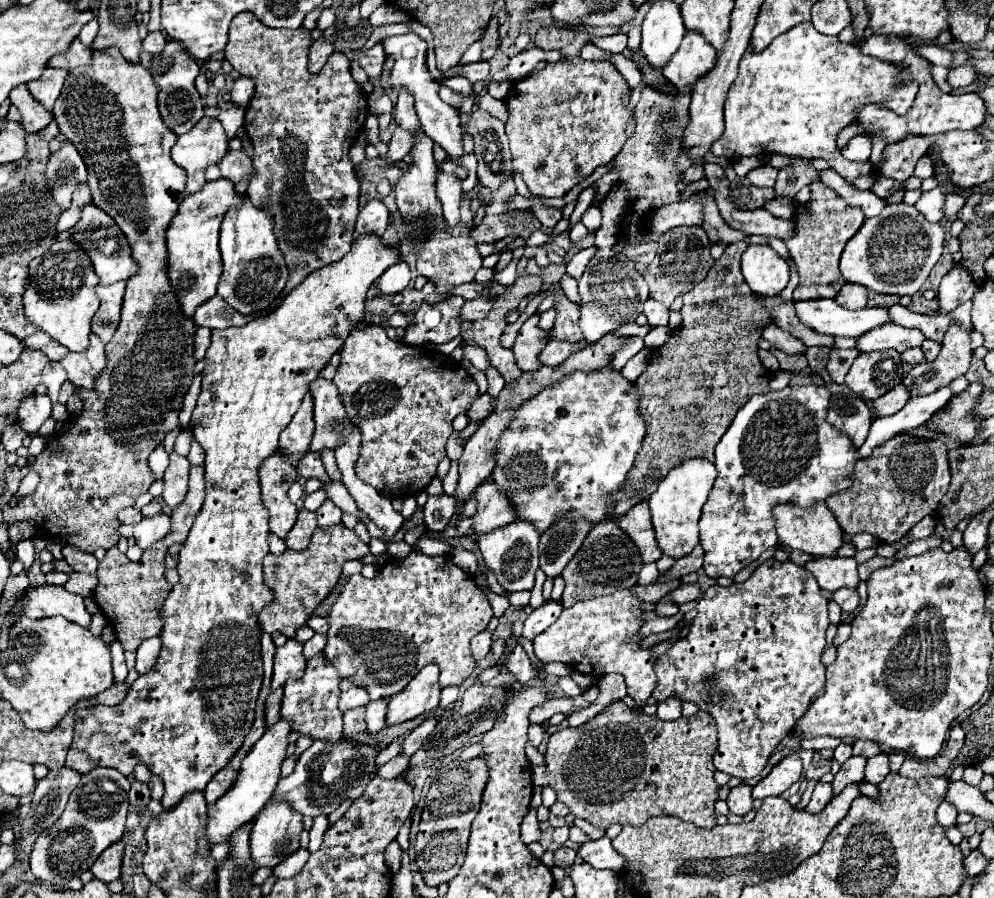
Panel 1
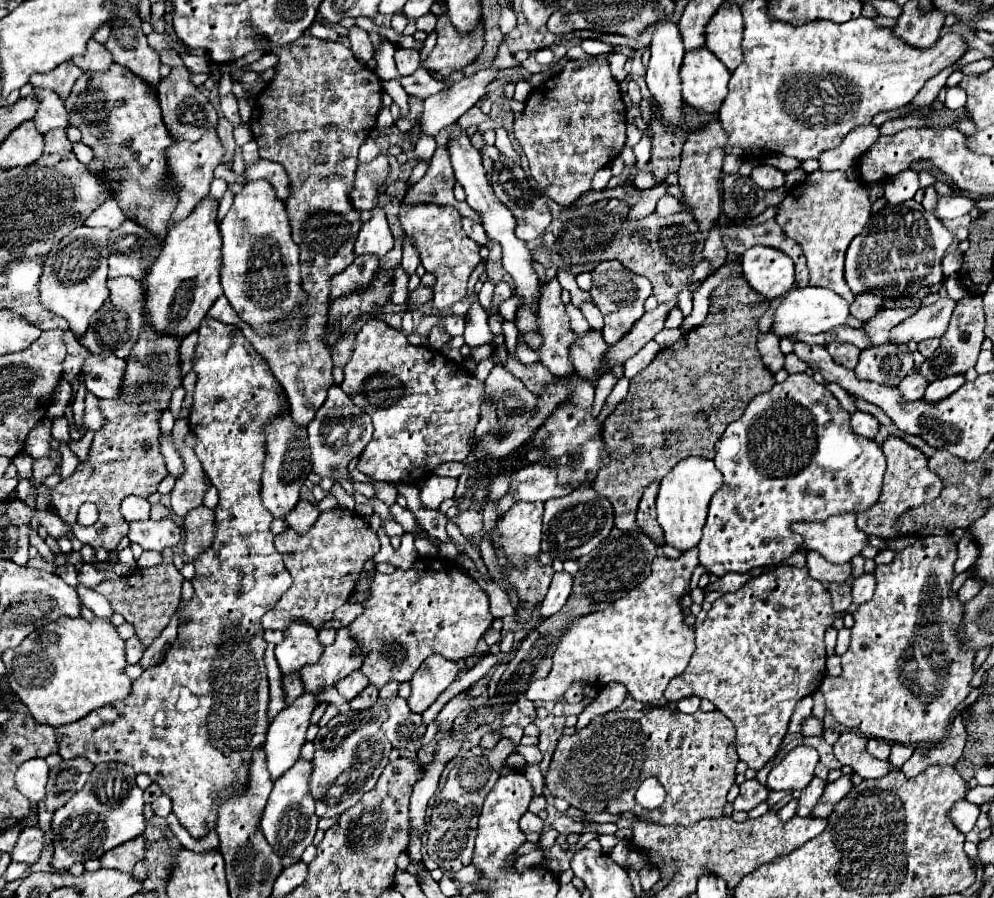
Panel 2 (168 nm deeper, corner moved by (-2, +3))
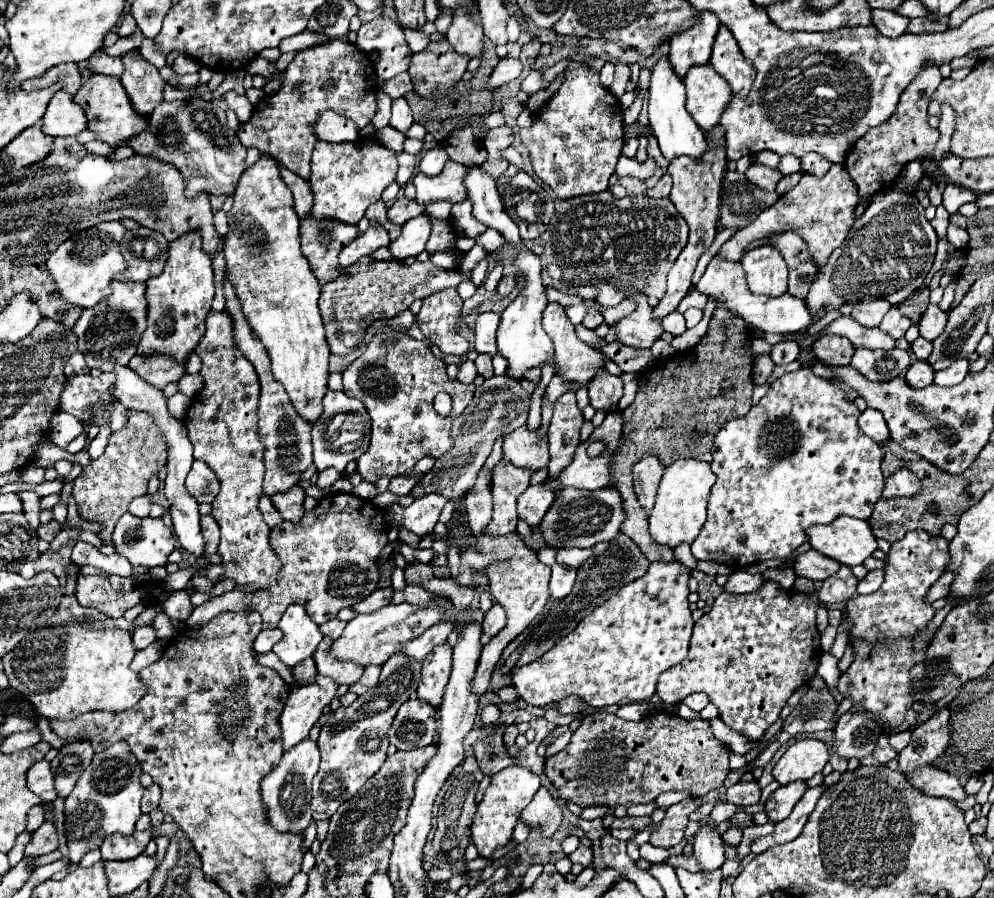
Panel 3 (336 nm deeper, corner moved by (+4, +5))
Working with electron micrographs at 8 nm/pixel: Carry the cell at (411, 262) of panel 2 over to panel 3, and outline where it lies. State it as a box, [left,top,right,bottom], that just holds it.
[388,214,432,260]

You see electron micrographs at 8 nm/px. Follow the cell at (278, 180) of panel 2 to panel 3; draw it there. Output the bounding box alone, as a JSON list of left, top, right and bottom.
[280,166,314,218]

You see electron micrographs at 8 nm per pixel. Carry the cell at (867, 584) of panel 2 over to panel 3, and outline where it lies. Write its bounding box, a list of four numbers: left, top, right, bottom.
[858,568,884,594]

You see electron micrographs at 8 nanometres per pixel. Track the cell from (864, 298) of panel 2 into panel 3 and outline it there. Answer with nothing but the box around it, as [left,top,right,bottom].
[850,300,892,328]

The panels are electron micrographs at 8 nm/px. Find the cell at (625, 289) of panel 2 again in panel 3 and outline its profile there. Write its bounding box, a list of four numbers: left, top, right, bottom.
[610,280,664,348]

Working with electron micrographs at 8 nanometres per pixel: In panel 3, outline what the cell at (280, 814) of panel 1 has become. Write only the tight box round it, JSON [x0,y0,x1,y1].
[262,738,320,832]

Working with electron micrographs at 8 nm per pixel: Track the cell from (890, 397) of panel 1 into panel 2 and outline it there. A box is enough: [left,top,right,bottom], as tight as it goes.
[898,374,928,402]

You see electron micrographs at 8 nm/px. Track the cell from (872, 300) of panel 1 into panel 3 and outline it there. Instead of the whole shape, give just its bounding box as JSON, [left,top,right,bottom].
[898,288,928,324]

